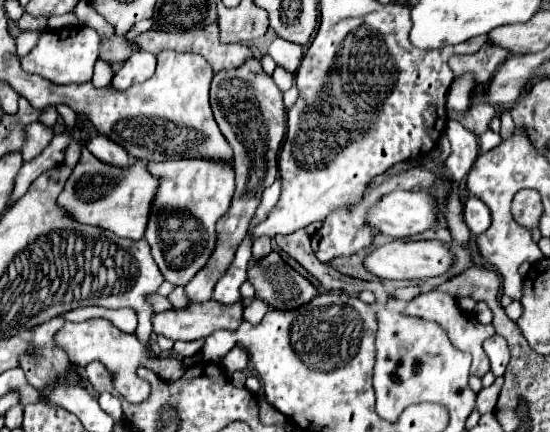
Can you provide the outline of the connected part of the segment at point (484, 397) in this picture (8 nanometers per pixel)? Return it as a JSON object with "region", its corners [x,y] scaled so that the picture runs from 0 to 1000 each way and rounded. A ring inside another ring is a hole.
{"region":[[[904,873],[893,896],[875,900],[875,905],[867,910],[867,951],[871,951],[871,956],[885,956],[885,951],[896,951],[896,947],[900,947],[904,914],[907,914],[907,905],[911,905],[911,891],[915,891],[915,873]]]}

